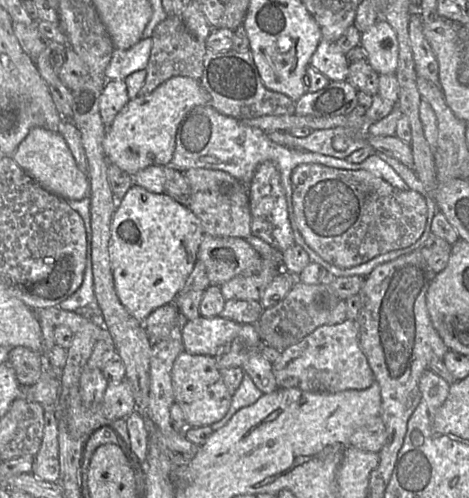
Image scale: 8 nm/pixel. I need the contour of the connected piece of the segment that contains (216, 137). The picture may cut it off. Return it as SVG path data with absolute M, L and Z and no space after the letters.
M211 104L197 106L184 116L177 128L173 158L167 166L180 172L191 168L222 170L241 183L249 185L257 167L267 160L274 162L280 171L289 214L293 210L291 174L299 164L317 163L336 169L365 170L382 178L395 188L410 190L397 172L378 155L372 154L361 163L351 163L347 159L282 146L273 142L263 130L245 125L237 118L224 115Z

